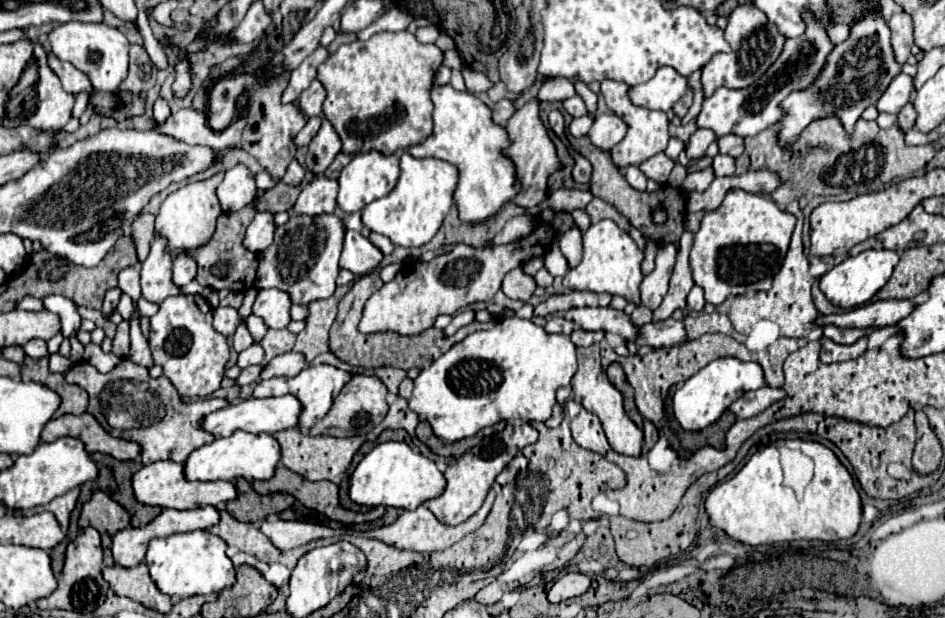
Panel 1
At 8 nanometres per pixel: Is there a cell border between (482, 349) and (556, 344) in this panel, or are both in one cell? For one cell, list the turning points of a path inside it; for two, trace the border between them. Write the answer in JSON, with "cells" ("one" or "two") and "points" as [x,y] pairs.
{"cells":"one","points":[[492,349]]}

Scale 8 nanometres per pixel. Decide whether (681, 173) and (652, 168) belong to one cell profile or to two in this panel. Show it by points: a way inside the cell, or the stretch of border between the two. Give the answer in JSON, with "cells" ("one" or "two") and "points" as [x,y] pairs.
{"cells":"two","points":[[667,182],[669,175],[674,166],[676,165],[676,163]]}

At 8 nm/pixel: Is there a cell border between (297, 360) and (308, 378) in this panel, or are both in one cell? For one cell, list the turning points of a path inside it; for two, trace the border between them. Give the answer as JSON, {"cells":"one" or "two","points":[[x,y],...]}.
{"cells":"two","points":[[262,380],[272,379],[273,377],[278,376],[292,377],[298,375],[307,365]]}

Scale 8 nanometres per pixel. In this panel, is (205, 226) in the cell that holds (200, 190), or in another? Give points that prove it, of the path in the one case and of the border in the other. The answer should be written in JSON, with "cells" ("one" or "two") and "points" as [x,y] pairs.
{"cells":"one","points":[[196,208]]}

